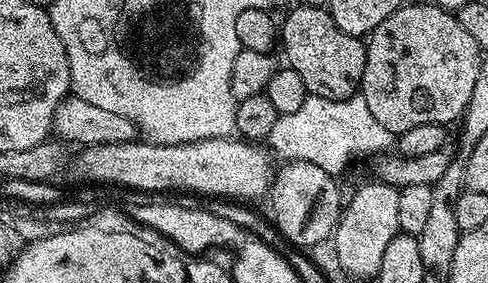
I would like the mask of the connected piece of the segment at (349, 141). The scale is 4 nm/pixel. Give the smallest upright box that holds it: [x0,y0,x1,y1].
[267,94,394,178]

